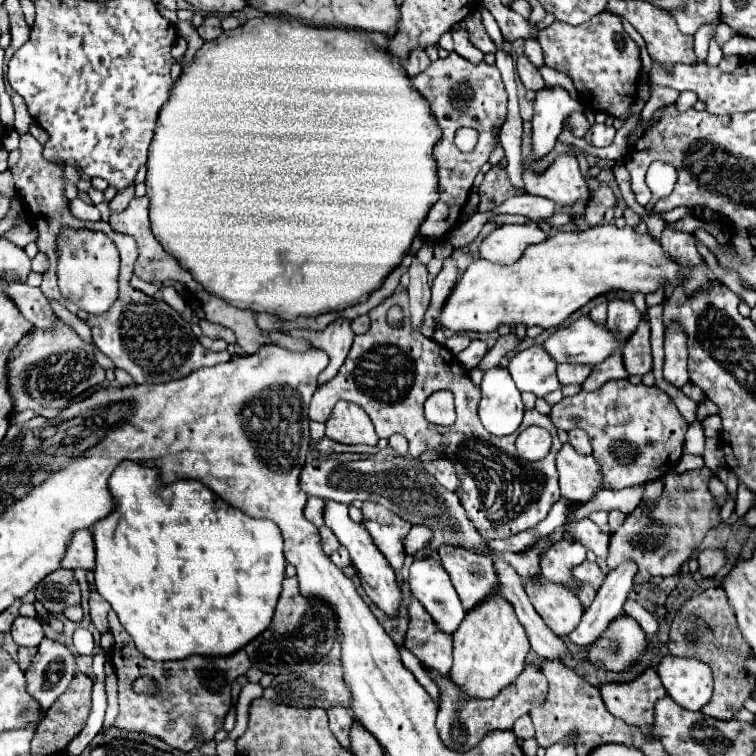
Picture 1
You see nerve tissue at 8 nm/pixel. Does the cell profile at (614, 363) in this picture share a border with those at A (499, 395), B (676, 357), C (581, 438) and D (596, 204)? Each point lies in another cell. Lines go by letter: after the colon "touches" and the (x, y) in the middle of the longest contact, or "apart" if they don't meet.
A: apart
B: apart
C: apart
D: apart

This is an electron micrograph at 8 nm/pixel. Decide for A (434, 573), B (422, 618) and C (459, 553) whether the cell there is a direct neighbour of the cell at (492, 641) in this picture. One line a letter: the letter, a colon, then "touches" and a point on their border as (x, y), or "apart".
A: touches (460, 622)
B: touches (451, 653)
C: touches (483, 599)

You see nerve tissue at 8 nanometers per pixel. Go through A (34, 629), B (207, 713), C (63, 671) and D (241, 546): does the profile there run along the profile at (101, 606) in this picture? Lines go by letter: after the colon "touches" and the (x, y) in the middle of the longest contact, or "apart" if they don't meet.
A: apart
B: touches (108, 620)
C: apart
D: touches (98, 591)

